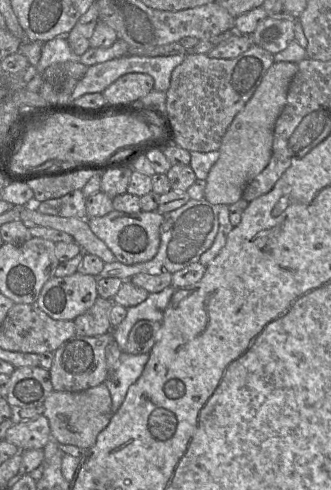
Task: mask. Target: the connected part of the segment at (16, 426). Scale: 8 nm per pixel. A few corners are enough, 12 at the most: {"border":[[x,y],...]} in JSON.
{"border":[[48,419],[18,420],[5,440],[20,451],[43,449]]}

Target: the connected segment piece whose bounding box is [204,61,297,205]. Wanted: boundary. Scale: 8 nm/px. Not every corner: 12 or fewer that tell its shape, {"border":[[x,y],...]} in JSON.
{"border":[[274,62],[228,127],[204,199],[231,205],[268,165],[293,62]]}

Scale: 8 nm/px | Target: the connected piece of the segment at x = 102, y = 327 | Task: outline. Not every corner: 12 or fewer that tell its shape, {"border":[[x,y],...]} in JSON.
{"border":[[98,296],[73,320],[75,335],[110,331],[112,299]]}

